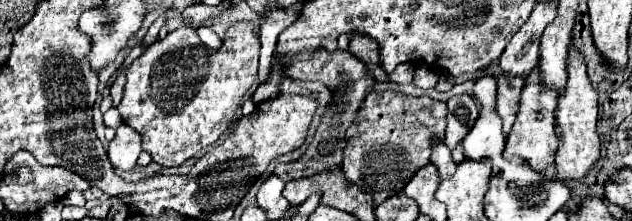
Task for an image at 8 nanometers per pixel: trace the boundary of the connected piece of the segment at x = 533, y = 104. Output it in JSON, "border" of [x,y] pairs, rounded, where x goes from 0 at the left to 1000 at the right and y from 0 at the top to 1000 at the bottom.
{"border":[[[845,312],[845,339],[832,357],[832,412],[826,412],[826,475],[823,475],[816,557],[801,629],[797,710],[823,710],[829,738],[835,738],[851,783],[877,747],[877,692],[883,665],[883,620],[877,602],[880,475],[883,475],[883,430],[877,430],[877,412],[864,412],[854,394],[851,312]]]}

